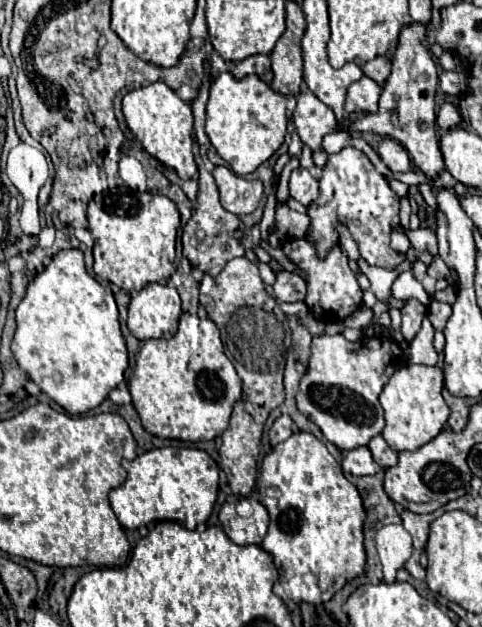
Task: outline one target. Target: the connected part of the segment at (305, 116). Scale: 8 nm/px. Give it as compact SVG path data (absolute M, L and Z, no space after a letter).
M301 90L297 96L297 106L293 110L295 130L303 144L313 148L313 162L323 168L327 154L321 150L321 140L325 134L337 128L337 118L329 106L325 106L313 92Z

